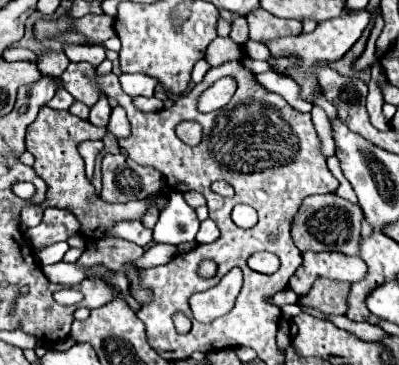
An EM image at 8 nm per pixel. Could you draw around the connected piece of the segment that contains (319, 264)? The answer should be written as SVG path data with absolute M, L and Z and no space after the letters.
M307 251L303 255L303 265L289 279L289 289L293 289L301 297L301 295L309 293L313 281L319 277L357 283L365 275L367 275L367 265L359 255L349 257L349 255L341 255L341 253Z

